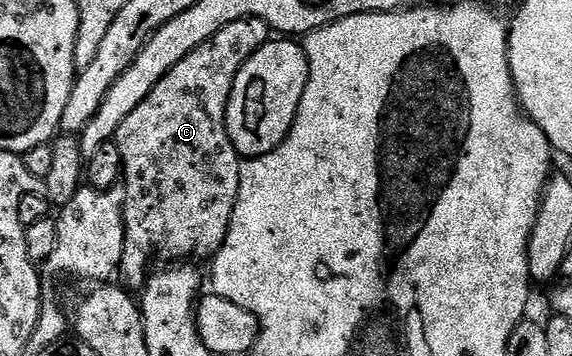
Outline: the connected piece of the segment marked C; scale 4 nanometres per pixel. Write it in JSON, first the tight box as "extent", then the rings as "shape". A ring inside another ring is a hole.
{"extent":[115,18,270,291],"shape":[[[258,18],[235,20],[227,24],[227,28],[219,28],[219,32],[195,48],[191,56],[183,56],[183,60],[179,60],[179,64],[175,64],[175,68],[171,68],[155,88],[151,88],[147,100],[143,100],[143,104],[139,104],[139,108],[119,124],[115,141],[125,188],[125,247],[119,278],[130,291],[144,291],[151,273],[149,265],[156,258],[162,258],[165,264],[174,260],[197,260],[193,258],[216,255],[224,247],[239,196],[243,161],[225,123],[229,97],[243,64],[247,64],[249,57],[270,38],[268,24]]]}

